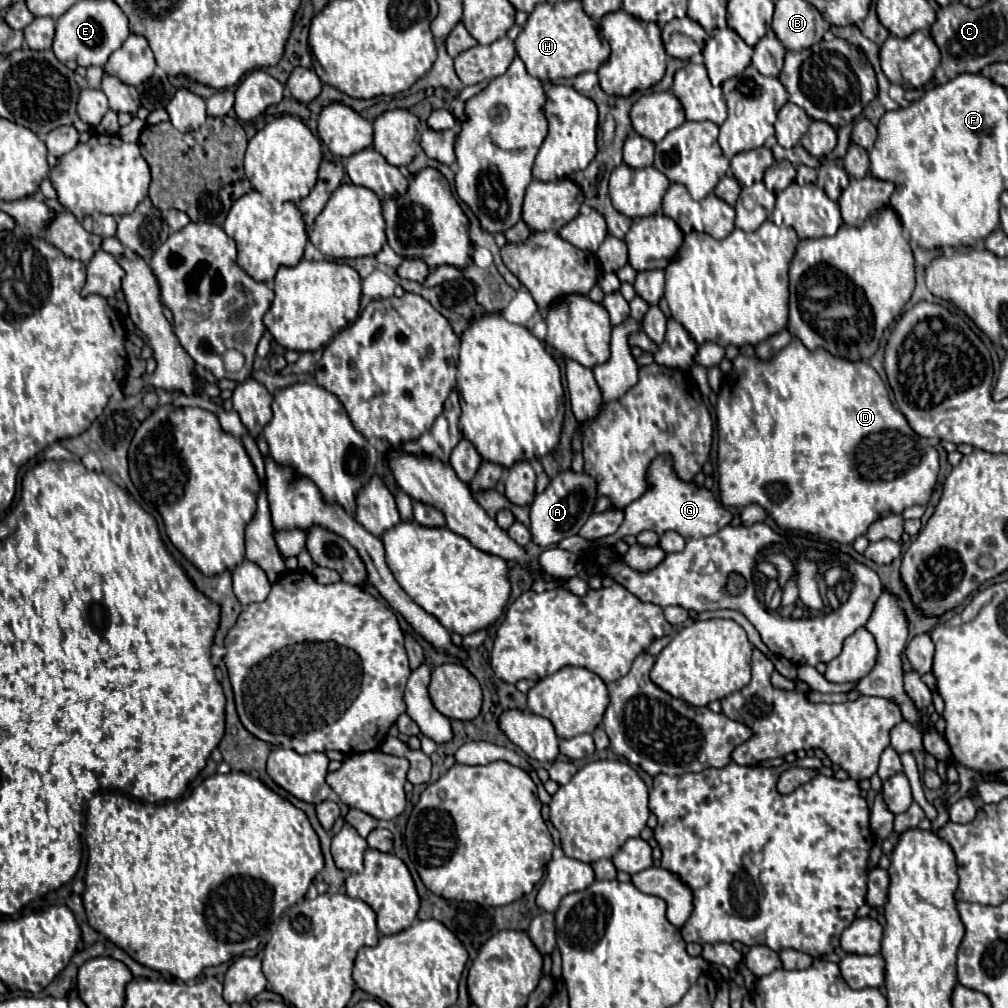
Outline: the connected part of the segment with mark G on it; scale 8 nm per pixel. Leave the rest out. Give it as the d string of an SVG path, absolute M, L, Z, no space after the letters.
M657 456L653 460L647 480L651 484L651 490L647 490L641 498L637 498L623 510L623 514L625 514L623 524L619 526L619 530L615 534L599 539L600 546L614 546L625 536L629 536L629 534L637 536L643 530L653 530L657 534L675 530L683 538L701 538L701 536L715 534L717 530L727 526L733 518L733 514L727 508L723 508L721 502L717 502L709 490L697 488L693 482L679 480L673 472L673 464L671 464L669 456Z

